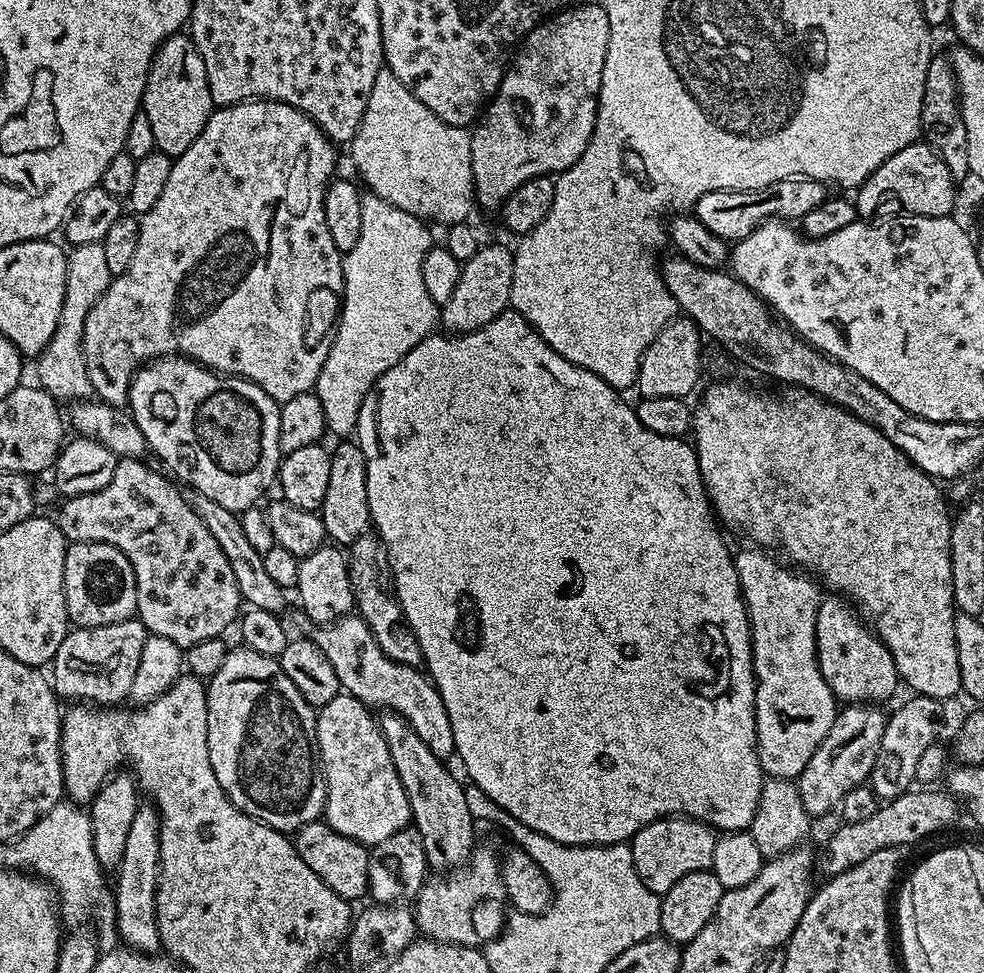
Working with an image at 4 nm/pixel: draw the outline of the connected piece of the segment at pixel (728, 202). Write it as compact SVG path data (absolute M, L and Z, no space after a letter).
M785 178L753 192L707 192L698 198L694 215L718 238L735 242L745 240L760 224L768 220L798 222L810 210L822 206L826 199L826 186L820 180Z

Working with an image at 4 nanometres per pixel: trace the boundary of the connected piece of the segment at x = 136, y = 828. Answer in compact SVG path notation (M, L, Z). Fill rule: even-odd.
M141 803L134 814L134 822L130 822L130 831L126 837L126 850L122 854L116 876L116 931L119 939L135 952L156 954L161 951L160 935L156 925L156 887L160 873L160 814L151 803Z

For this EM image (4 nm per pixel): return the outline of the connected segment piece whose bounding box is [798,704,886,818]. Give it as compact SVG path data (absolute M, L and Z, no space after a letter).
M849 704L837 711L834 726L830 726L830 734L822 738L822 746L814 750L814 758L806 762L806 770L802 770L798 778L802 806L810 817L835 813L842 798L846 798L850 790L861 787L871 777L886 719L885 713L880 713L880 710L870 704Z

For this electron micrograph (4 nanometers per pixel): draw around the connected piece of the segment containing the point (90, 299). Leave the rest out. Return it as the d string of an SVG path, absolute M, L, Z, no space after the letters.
M78 244L67 253L66 298L62 302L62 314L54 330L54 338L46 350L35 357L36 376L39 387L58 402L84 402L93 395L90 378L86 378L86 358L82 354L82 334L86 330L86 318L94 310L94 302L113 282L104 257L102 246L98 244Z

